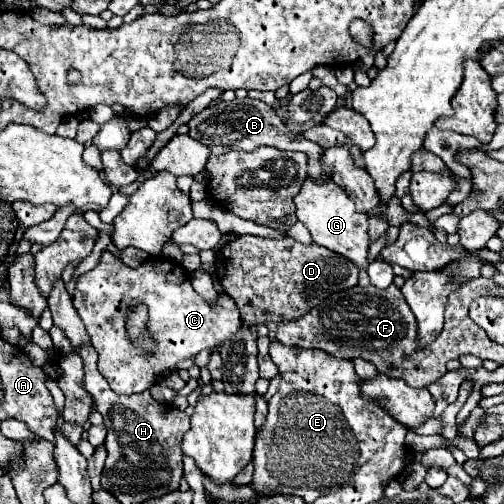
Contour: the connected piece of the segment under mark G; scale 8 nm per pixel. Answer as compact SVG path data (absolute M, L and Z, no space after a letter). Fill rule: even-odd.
M307 180L299 194L295 196L297 206L297 218L307 226L311 232L311 238L315 244L325 246L337 254L345 256L359 269L366 269L369 250L368 219L366 214L356 211L354 202L341 190L335 182L317 184L313 180Z

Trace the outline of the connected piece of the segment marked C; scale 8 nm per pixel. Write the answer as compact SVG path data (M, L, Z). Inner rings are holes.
M103 252L101 262L93 270L89 270L87 274L83 274L77 280L77 294L73 298L73 306L75 306L77 314L81 316L85 328L87 328L87 334L91 338L93 348L99 354L99 372L105 376L111 390L117 392L117 394L135 394L135 392L143 392L143 390L151 388L155 378L161 372L175 370L181 360L193 358L201 350L211 350L211 348L223 344L223 340L227 340L233 332L237 332L241 328L239 310L237 310L235 302L227 294L217 296L217 300L209 304L207 300L203 300L193 290L191 276L185 274L185 268L179 262L173 262L173 260L163 258L163 256L157 256L157 258L153 256L145 264L141 264L137 268L131 268L131 266L123 264L119 258L115 258L111 252ZM139 284L145 284L145 306L147 306L149 318L153 318L153 324L147 324L149 334L157 342L157 346L155 346L155 350L151 354L143 352L141 348L135 348L133 342L129 340L127 332L125 332L127 330L125 308L129 304L139 302Z

